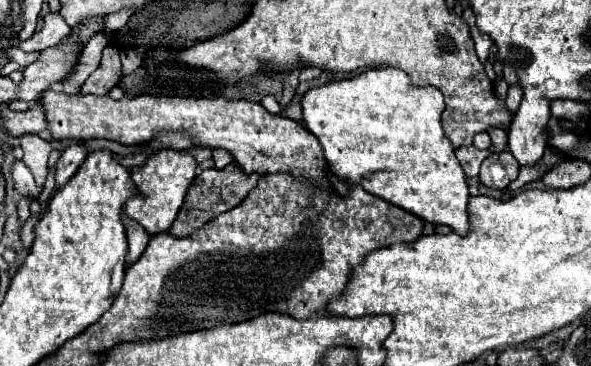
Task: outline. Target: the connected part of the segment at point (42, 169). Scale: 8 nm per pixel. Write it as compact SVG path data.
M32 133L22 135L18 141L20 141L20 147L24 151L22 161L32 171L36 185L42 187L46 181L46 175L48 175L48 155L52 151L50 143L38 135L32 135Z

